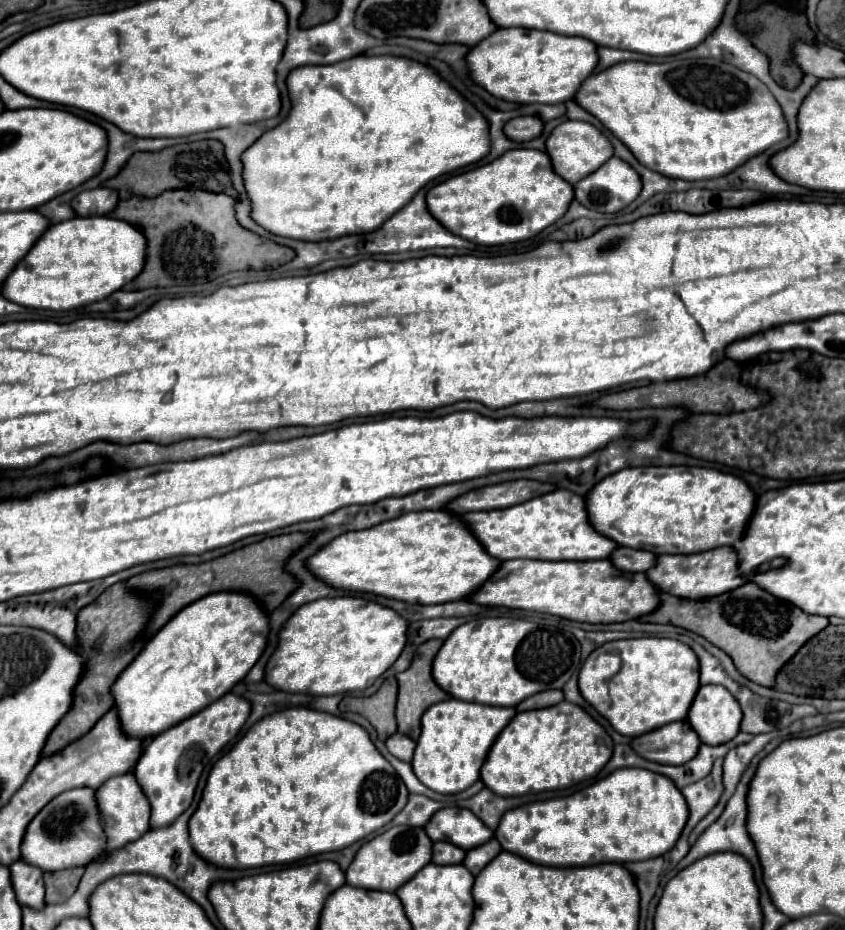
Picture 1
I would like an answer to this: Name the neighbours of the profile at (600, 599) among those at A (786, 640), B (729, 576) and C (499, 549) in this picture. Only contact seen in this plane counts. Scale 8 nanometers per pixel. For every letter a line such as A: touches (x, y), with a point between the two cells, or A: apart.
A: touches (655, 610)
B: touches (652, 583)
C: touches (555, 561)

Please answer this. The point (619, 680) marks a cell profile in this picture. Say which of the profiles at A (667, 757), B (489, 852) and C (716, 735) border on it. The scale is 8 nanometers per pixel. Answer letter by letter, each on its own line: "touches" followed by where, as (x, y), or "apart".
A: touches (658, 727)
B: apart
C: touches (692, 702)

